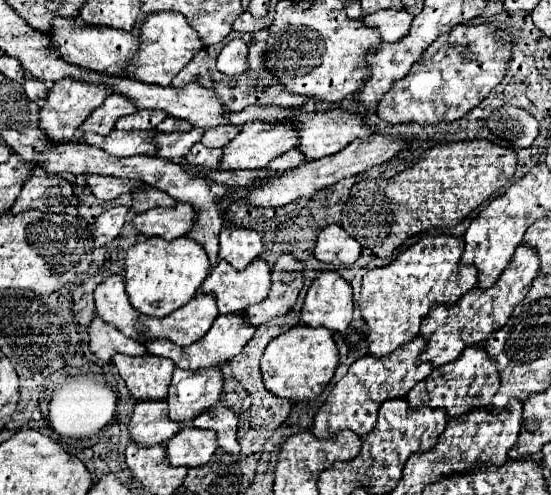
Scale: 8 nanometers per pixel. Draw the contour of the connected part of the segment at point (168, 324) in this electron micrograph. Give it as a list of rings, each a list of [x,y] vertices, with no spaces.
[[[109,276],[105,282],[101,282],[95,288],[95,304],[97,304],[97,316],[101,316],[105,322],[117,326],[119,332],[123,332],[125,336],[129,336],[133,340],[139,340],[141,344],[155,340],[155,338],[165,338],[165,340],[171,340],[179,346],[189,346],[189,344],[201,340],[209,332],[209,328],[213,326],[213,320],[219,316],[215,296],[199,292],[193,300],[187,302],[187,306],[181,306],[179,310],[175,310],[167,318],[149,318],[149,316],[137,312],[129,304],[127,294],[125,294],[125,282],[121,276]]]

